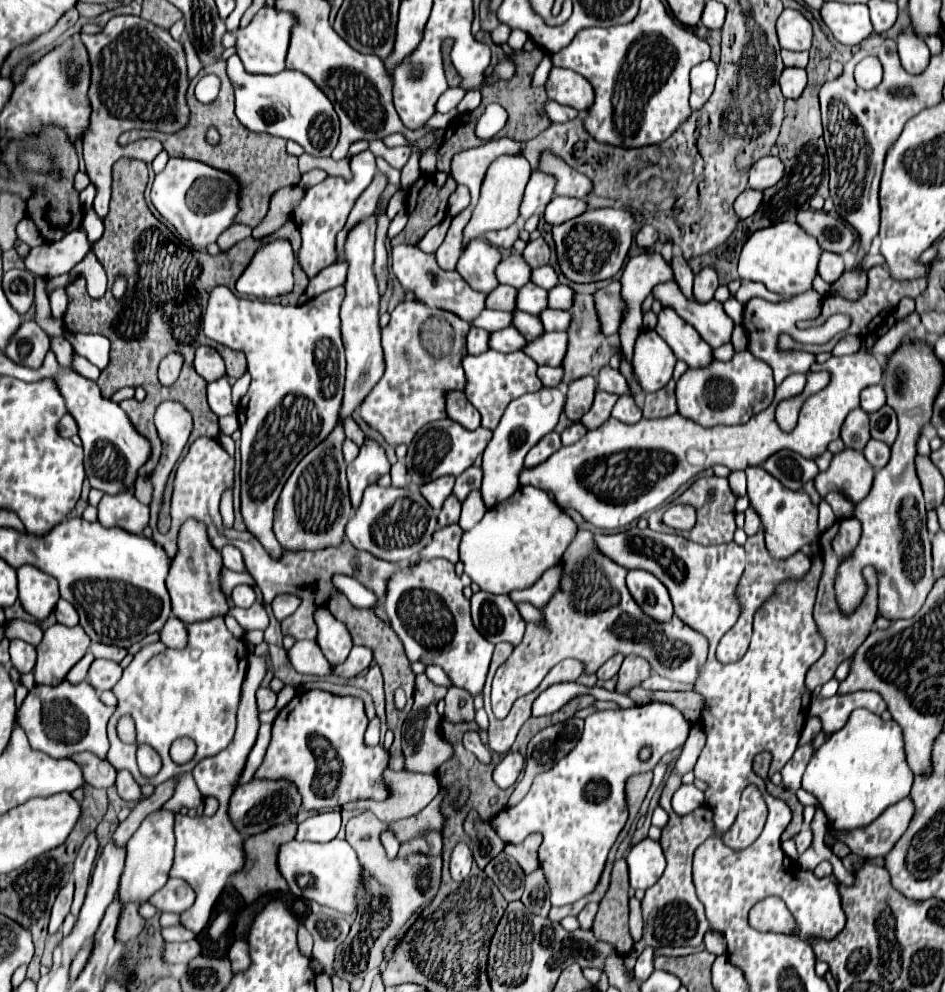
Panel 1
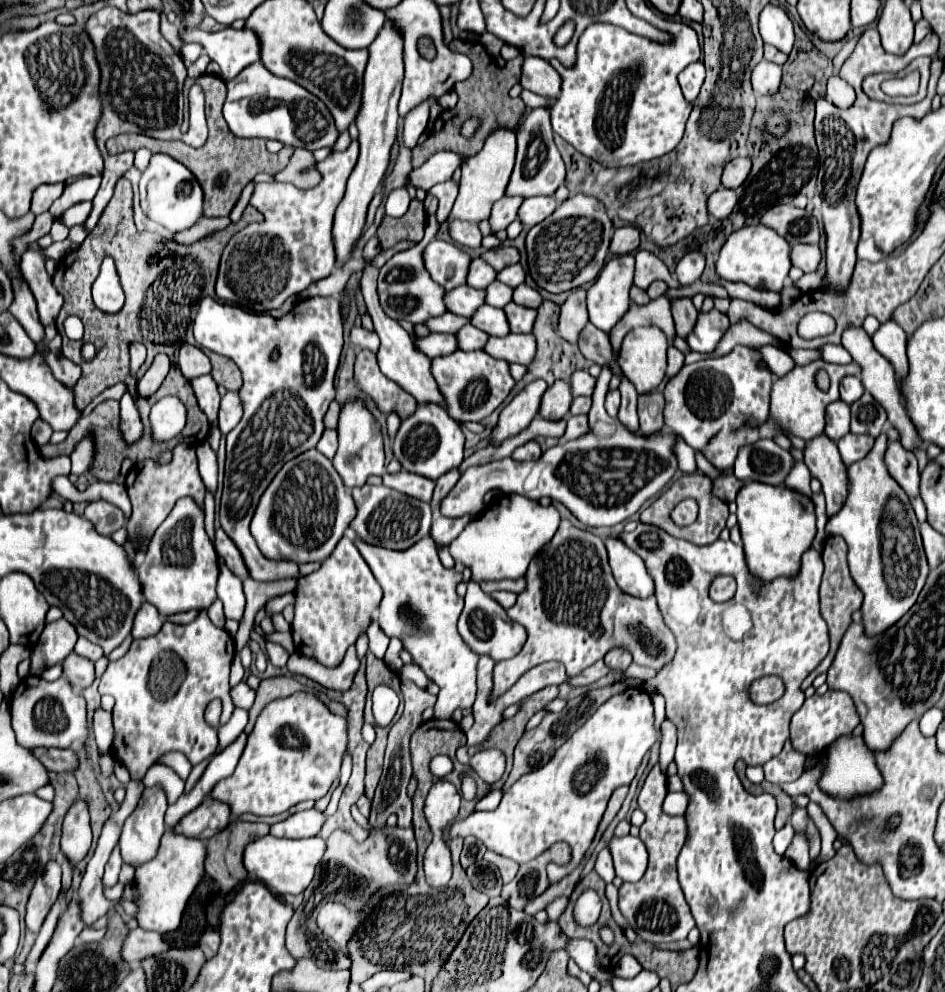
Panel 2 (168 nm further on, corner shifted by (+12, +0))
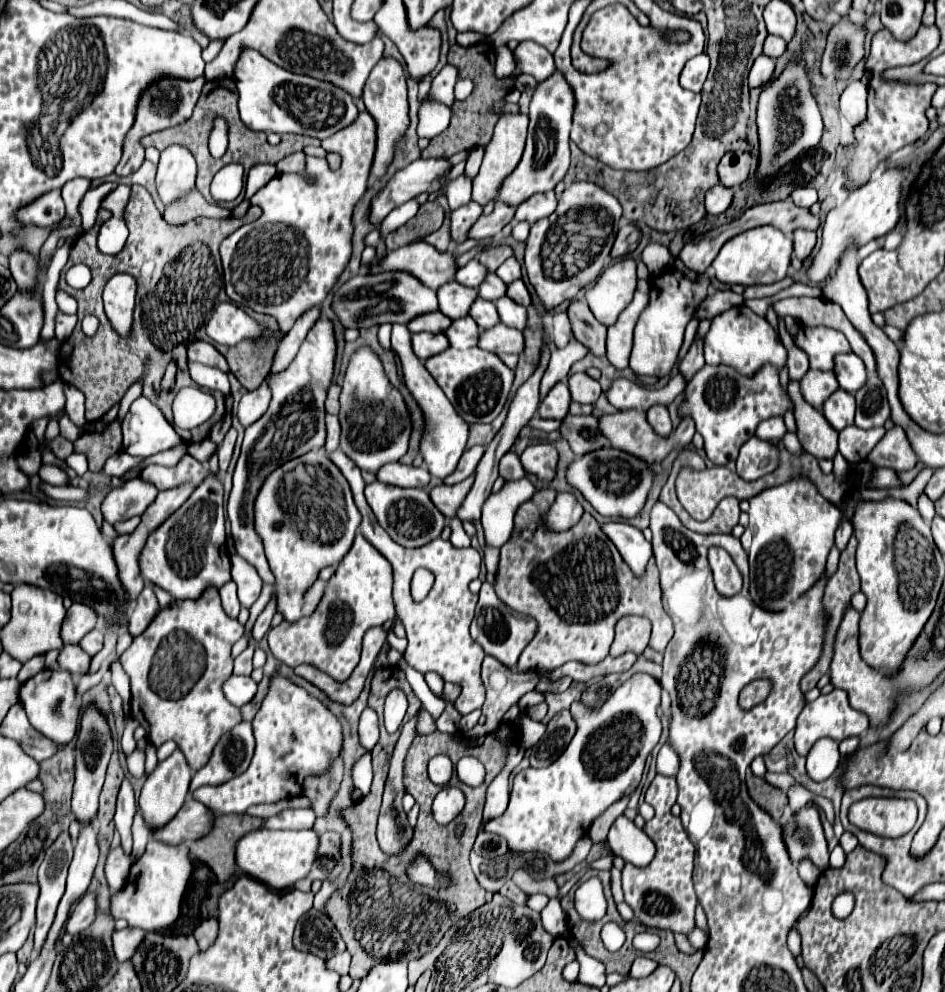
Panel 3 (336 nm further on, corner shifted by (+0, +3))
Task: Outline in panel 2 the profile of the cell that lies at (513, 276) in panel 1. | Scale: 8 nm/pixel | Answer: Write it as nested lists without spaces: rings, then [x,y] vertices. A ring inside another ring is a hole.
[[[474,258],[470,262],[468,276],[466,276],[466,284],[468,286],[472,286],[472,288],[486,288],[486,284],[494,282],[494,278],[496,278],[496,272],[492,270],[492,266],[486,266],[484,260]]]

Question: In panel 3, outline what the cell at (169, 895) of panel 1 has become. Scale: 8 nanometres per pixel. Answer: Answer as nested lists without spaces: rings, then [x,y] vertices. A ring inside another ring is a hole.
[[[88,893],[76,903],[74,911],[70,913],[70,917],[66,921],[68,933],[78,933],[78,931],[84,931],[88,925],[92,925],[92,919],[96,917],[94,903],[96,903],[96,893]]]

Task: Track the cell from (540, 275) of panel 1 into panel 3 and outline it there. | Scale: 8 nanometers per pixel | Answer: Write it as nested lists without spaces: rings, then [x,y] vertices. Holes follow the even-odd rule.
[[[510,257],[510,259],[506,259],[506,261],[498,267],[496,275],[498,275],[504,283],[512,283],[512,281],[516,281],[516,279],[522,279],[522,267],[520,267],[520,263],[516,261],[516,257]]]

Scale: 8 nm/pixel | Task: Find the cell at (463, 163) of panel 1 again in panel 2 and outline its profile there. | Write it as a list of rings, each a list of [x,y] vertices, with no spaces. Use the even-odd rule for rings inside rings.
[[[438,152],[434,156],[430,156],[422,168],[414,168],[408,174],[406,184],[414,186],[416,190],[424,190],[428,192],[432,186],[436,186],[438,182],[446,182],[452,178],[456,166],[462,164],[462,156],[456,156],[454,152]]]

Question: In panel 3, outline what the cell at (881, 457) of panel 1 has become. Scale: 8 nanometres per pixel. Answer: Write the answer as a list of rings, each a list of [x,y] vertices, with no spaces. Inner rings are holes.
[[[850,425],[848,429],[842,429],[840,433],[840,453],[850,463],[856,465],[868,457],[868,453],[878,445],[878,441],[884,437],[886,429],[860,429],[856,425]]]

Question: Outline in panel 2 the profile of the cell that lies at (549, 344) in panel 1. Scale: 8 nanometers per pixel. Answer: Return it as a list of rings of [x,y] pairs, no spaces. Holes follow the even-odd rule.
[[[506,334],[502,338],[490,336],[484,344],[484,352],[506,362],[518,362],[528,366],[536,354],[536,342],[532,334]]]

